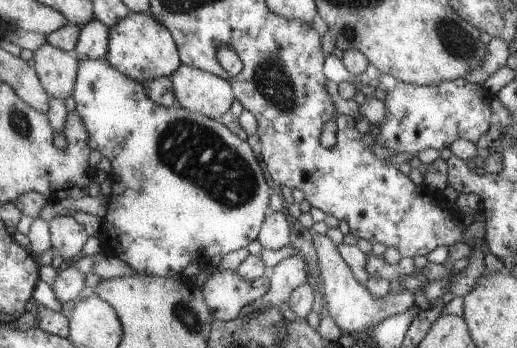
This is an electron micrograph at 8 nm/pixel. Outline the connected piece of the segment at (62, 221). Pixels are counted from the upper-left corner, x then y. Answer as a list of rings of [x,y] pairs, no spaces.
[[[57,216],[48,222],[48,225],[50,226],[51,249],[53,248],[63,260],[76,260],[89,238],[87,229],[72,216]]]

